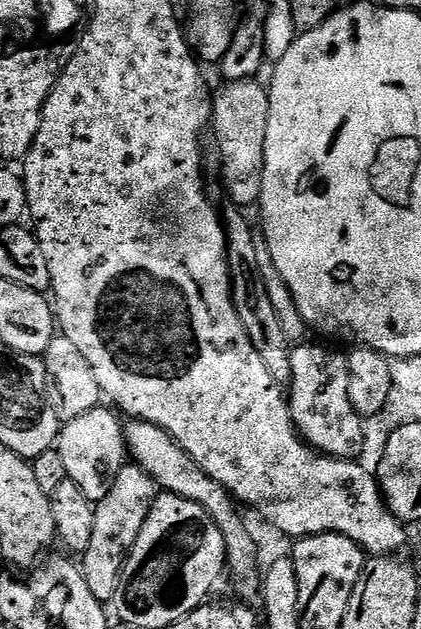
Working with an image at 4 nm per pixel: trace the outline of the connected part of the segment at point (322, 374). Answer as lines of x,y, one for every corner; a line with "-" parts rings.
311,340
295,345
290,351
294,373
288,383
290,411
294,424
306,443
329,458
357,460
364,441
363,418
359,416
348,392
349,357
338,350
317,346

